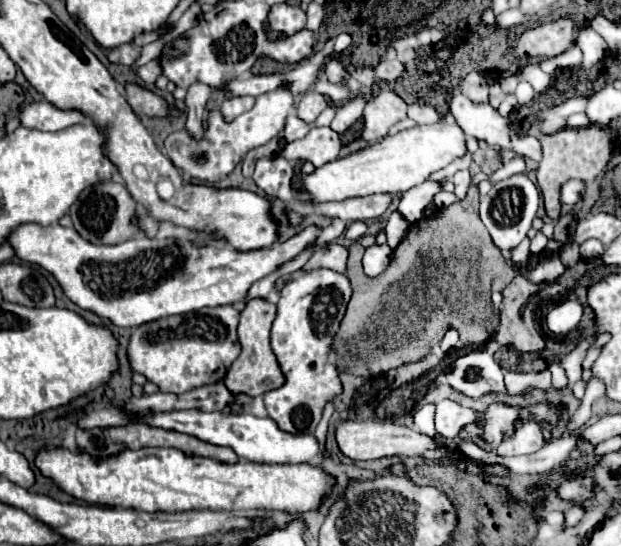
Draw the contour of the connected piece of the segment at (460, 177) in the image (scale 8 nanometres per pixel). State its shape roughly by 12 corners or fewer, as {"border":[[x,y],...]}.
{"border":[[458,171],[452,177],[454,195],[466,197],[472,183],[468,171]]}

